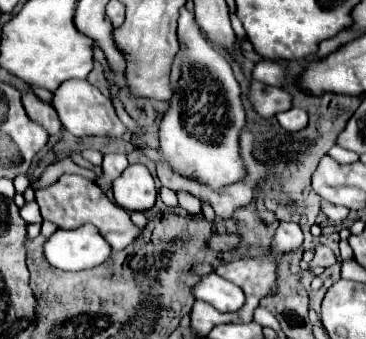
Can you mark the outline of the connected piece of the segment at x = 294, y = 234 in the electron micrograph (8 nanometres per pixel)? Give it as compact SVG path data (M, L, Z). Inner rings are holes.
M282 222L276 231L274 241L272 241L272 251L274 253L286 253L286 251L300 247L302 241L304 241L304 235L296 223Z

